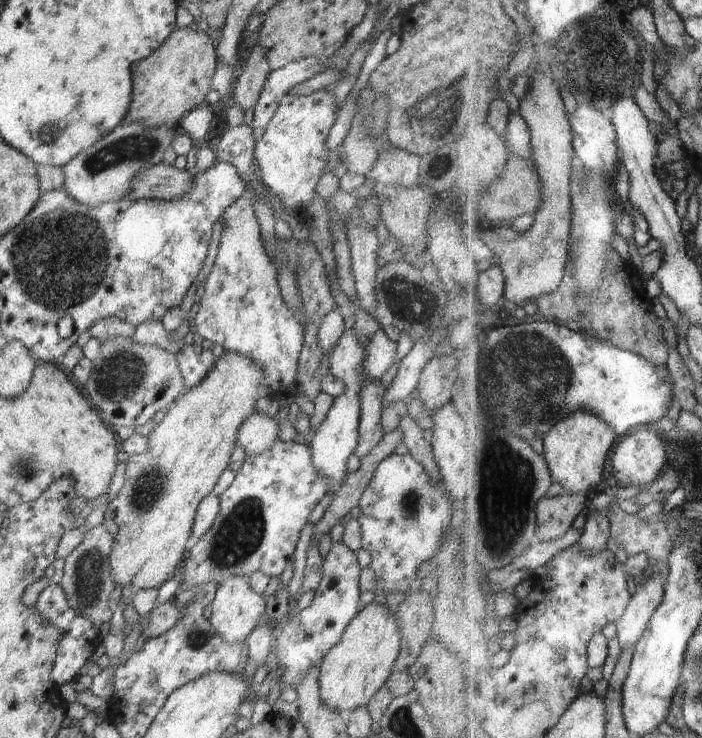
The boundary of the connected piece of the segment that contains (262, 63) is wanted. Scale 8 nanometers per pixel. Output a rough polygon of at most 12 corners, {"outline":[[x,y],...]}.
{"outline":[[260,44],[236,75],[233,102],[256,106],[272,69]]}

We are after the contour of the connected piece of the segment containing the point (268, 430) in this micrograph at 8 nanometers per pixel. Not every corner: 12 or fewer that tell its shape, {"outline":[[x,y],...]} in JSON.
{"outline":[[254,411],[242,422],[236,445],[258,456],[279,440],[278,422]]}

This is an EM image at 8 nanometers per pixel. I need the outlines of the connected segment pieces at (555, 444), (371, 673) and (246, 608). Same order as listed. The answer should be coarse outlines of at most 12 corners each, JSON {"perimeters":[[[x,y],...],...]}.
{"perimeters":[[[576,412],[544,439],[555,480],[568,494],[602,484],[618,434]],[[371,602],[318,664],[320,698],[345,714],[385,686],[401,631]],[[238,575],[218,584],[209,623],[228,644],[268,621],[265,598]]]}

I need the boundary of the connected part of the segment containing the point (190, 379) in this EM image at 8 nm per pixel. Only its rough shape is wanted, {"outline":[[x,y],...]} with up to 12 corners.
{"outline":[[199,340],[181,344],[175,356],[187,389],[214,368],[212,350]]}

